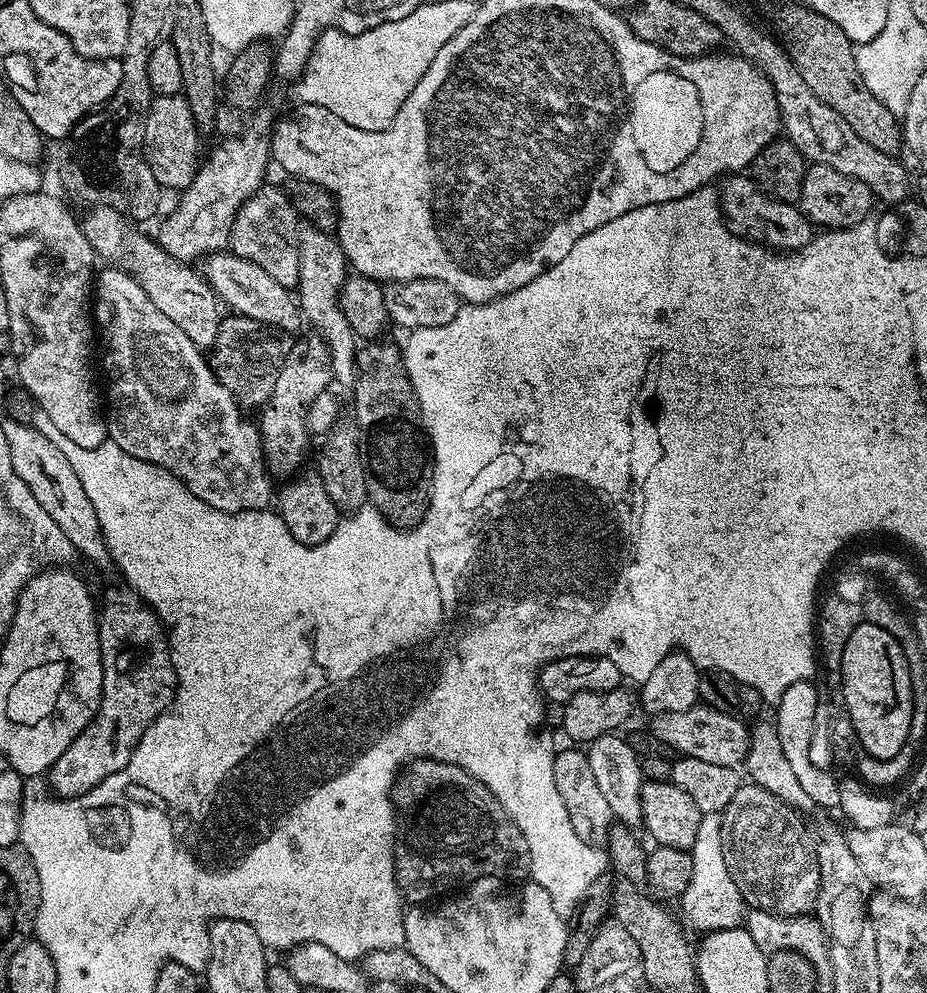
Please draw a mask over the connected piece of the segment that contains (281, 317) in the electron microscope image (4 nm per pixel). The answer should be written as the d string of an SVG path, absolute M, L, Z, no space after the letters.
M228 250L213 252L207 257L205 264L208 265L202 268L203 278L213 289L221 305L229 304L233 313L254 318L281 333L301 331L299 328L302 325L302 313L299 303L294 299L293 293L278 286L278 282L274 282L274 278L270 278L270 274L262 270L262 266L246 258L238 258Z

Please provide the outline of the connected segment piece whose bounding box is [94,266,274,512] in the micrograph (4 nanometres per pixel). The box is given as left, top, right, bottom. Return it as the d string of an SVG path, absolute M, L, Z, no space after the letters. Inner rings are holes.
M108 266L105 267L105 272L97 271L94 276L94 316L102 316L102 322L106 324L106 320L110 318L112 326L110 330L114 330L114 342L112 342L112 352L102 352L102 362L104 362L104 376L108 379L108 400L106 396L106 423L108 426L108 439L114 441L118 446L122 446L122 450L126 450L126 454L130 454L138 460L144 460L148 464L157 464L159 468L164 468L168 472L173 472L182 483L190 489L196 497L202 502L206 502L210 506L214 506L214 510L222 510L223 512L258 512L269 507L268 504L273 503L274 500L274 488L272 492L272 483L274 483L273 477L268 470L268 463L264 461L264 443L260 437L259 427L255 423L252 424L247 420L245 413L242 411L239 404L236 403L234 397L232 397L232 391L226 386L222 386L222 382L218 382L218 378L212 372L212 365L206 359L205 353L196 346L194 342L190 340L170 320L166 318L164 314L153 302L150 302L150 298L146 296L143 290L135 278L125 272L123 268ZM146 318L156 318L156 322L160 324L160 328L142 328L140 322L144 322ZM186 378L192 378L192 380L198 380L200 378L200 386L194 386L194 390L186 388Z

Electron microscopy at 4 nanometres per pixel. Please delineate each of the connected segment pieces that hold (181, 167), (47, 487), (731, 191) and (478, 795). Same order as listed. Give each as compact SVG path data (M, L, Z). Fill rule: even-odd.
M183 95L156 96L153 99L144 123L142 156L147 167L152 169L154 178L158 178L162 186L173 190L183 190L190 186L202 160L200 140L202 133L196 128L194 114Z
M5 419L2 431L6 434L10 446L10 466L14 466L14 474L30 486L30 494L42 505L42 510L54 518L54 526L62 530L62 534L72 543L73 549L80 552L92 564L98 567L109 567L110 557L108 547L104 541L102 530L98 526L98 514L94 514L94 506L90 506L90 498L82 490L78 482L78 474L74 474L74 466L66 459L66 454L46 438L31 424L19 424L13 420Z
M732 174L718 188L721 213L739 235L769 250L794 252L806 247L813 238L814 225L796 204L787 204L767 196L748 174Z
M413 760L401 771L391 798L398 813L396 885L405 901L420 906L431 901L428 900L431 896L440 896L451 888L459 889L473 884L483 876L496 876L505 882L516 882L529 875L533 859L528 853L522 830L518 830L510 814L506 814L496 795L459 764Z

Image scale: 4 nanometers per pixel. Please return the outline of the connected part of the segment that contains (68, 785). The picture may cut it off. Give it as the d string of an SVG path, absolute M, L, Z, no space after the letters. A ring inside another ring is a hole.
M127 586L108 588L104 592L104 608L99 609L100 649L106 683L100 709L92 724L66 746L66 754L54 762L47 773L51 791L60 798L81 796L130 762L142 734L164 712L176 697L176 675L162 621Z

